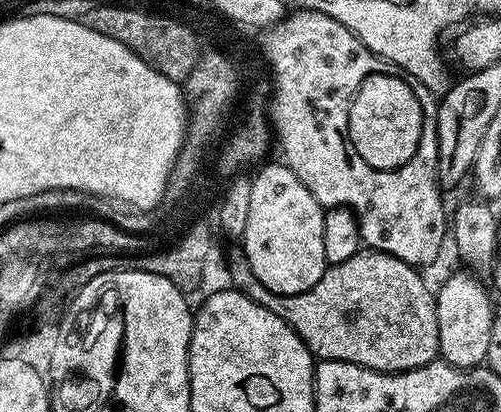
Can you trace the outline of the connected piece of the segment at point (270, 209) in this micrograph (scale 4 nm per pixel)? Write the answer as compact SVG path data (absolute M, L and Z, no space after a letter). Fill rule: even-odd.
M280 161L265 166L257 175L252 175L251 208L247 211L247 224L243 235L243 253L247 256L251 272L271 292L276 294L298 294L310 290L325 274L327 263L323 252L323 220L325 210L315 196L303 188L299 176Z

